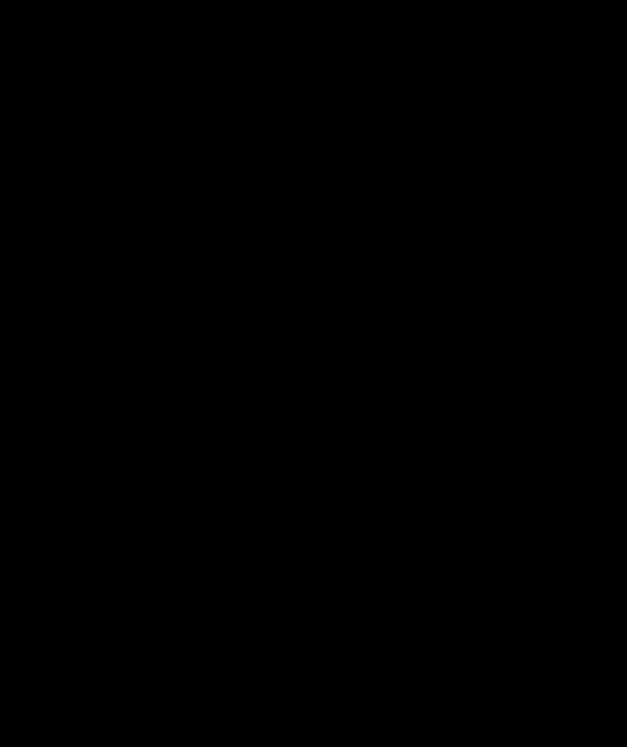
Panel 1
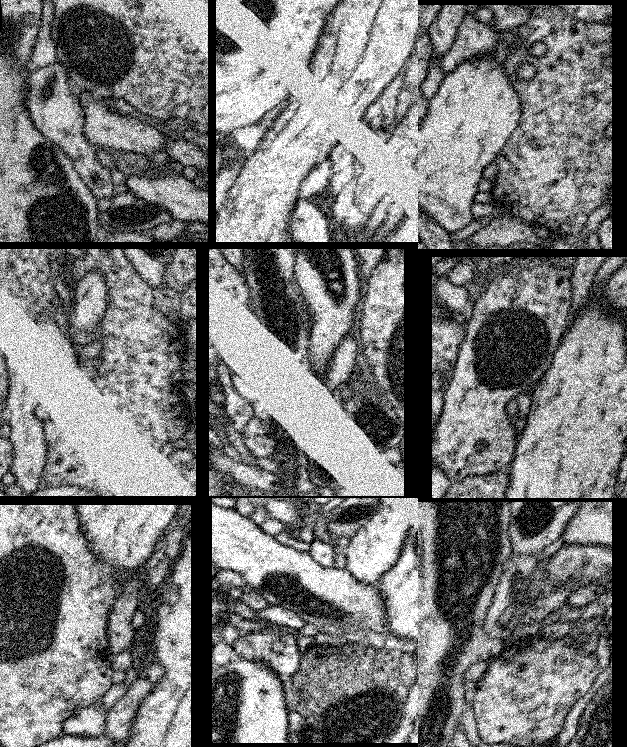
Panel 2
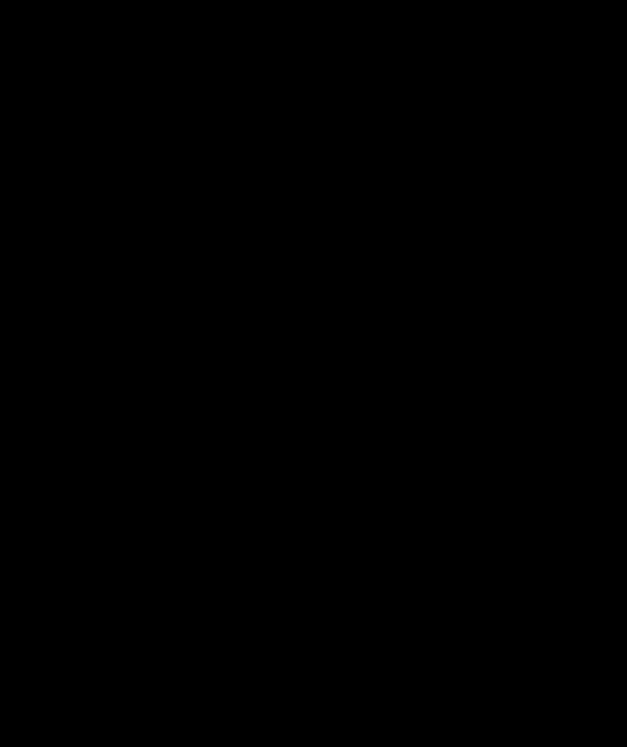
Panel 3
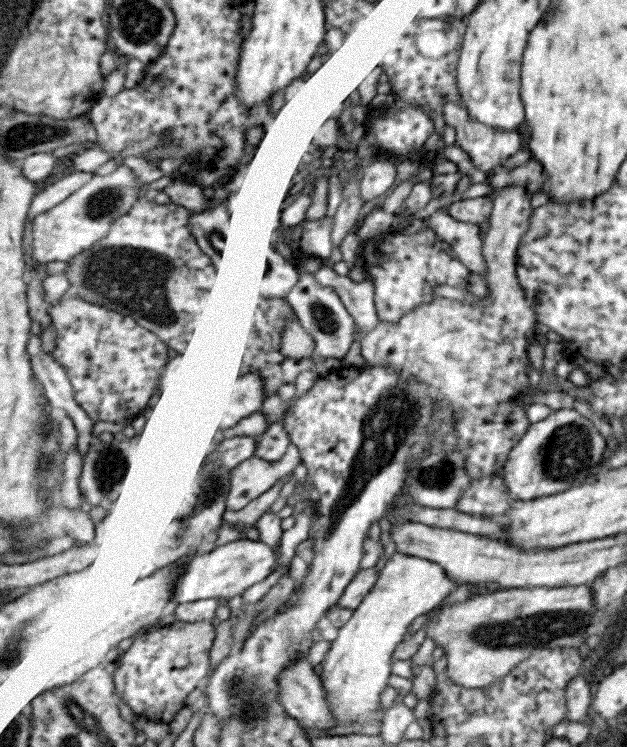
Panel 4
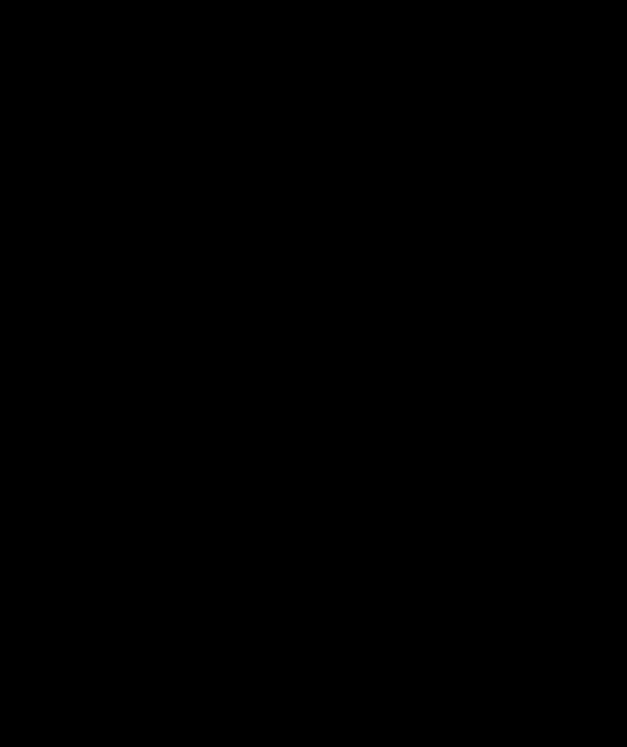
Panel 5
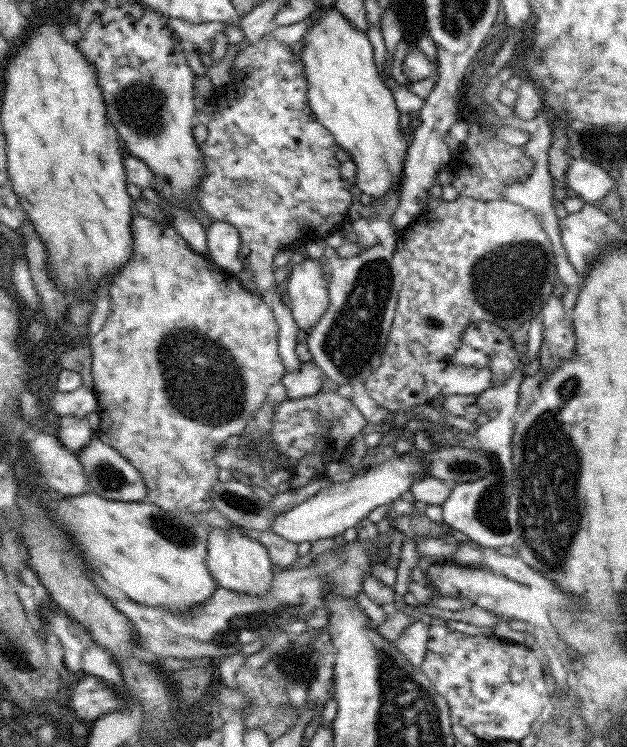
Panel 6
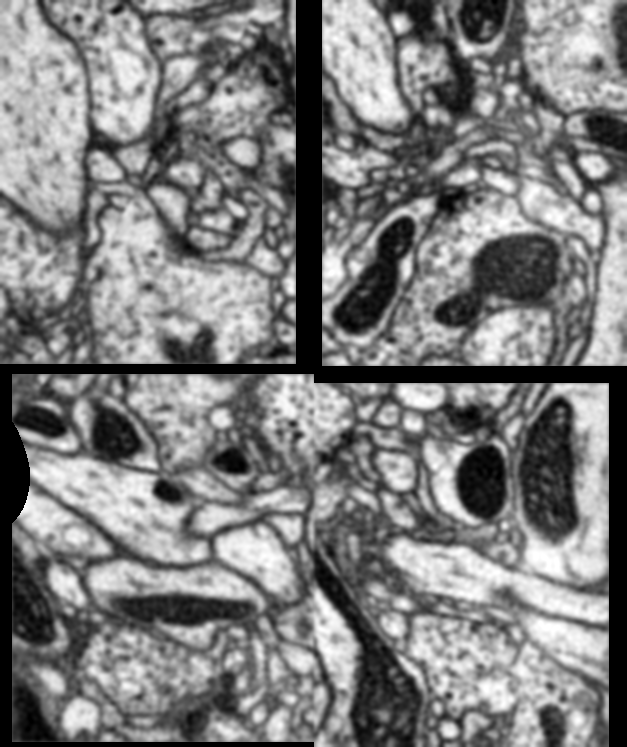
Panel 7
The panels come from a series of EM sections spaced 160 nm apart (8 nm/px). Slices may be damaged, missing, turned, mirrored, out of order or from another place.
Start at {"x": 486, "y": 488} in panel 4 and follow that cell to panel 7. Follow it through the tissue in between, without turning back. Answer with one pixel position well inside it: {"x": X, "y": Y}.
{"x": 198, "y": 481}

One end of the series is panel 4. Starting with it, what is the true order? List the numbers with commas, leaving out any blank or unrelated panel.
4, 7, 6, 2

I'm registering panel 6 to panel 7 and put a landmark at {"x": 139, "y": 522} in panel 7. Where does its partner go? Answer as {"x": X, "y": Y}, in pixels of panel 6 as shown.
{"x": 126, "y": 551}

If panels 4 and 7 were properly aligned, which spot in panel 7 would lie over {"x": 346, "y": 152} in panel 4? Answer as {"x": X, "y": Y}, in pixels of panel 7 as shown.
{"x": 287, "y": 123}

